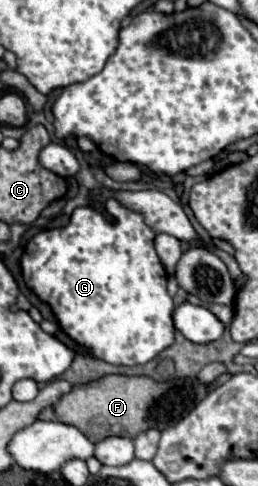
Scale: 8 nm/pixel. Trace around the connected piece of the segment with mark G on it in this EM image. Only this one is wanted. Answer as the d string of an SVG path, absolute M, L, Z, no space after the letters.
M114 199L106 201L106 213L110 217L114 217L114 223L108 223L108 219L102 213L94 211L92 207L78 207L72 213L72 219L70 219L70 223L66 227L62 227L62 229L50 229L50 231L42 231L42 233L34 235L28 241L28 245L24 249L24 255L22 255L22 275L24 275L26 285L42 301L46 301L52 307L60 327L76 343L88 347L94 353L94 357L98 357L98 359L102 359L106 363L112 363L112 365L142 365L142 363L148 363L150 359L154 359L160 351L164 351L166 347L170 347L174 343L174 331L176 331L174 319L172 319L172 315L174 315L174 301L172 301L172 297L166 291L166 279L168 279L166 277L166 269L162 267L162 263L160 263L158 255L156 255L156 249L154 249L154 237L156 235L146 227L146 223L142 223L142 215L138 215L134 211L126 211L126 207L118 207L118 203L114 203Z

